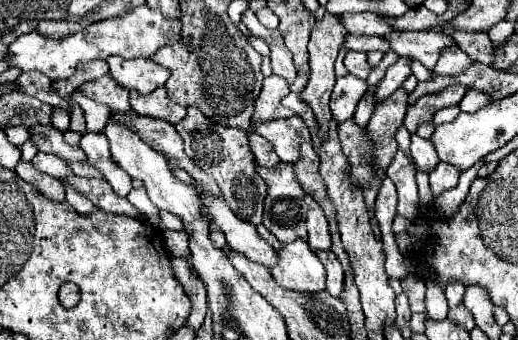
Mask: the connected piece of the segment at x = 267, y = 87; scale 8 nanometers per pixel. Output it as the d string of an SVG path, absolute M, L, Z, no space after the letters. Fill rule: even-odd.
M267 77L263 81L261 93L255 101L255 113L251 117L253 123L265 123L265 121L273 121L273 119L281 119L281 117L291 117L295 115L291 109L281 105L281 99L289 93L289 85L287 81L283 81L281 77Z

